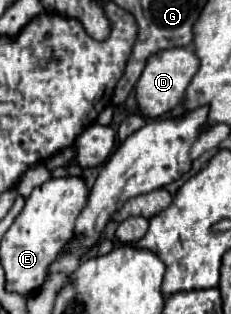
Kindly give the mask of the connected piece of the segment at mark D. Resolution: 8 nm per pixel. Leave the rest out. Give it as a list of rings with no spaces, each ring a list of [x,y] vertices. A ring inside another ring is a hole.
[[[169,48],[163,52],[157,52],[147,60],[147,66],[135,86],[139,110],[145,118],[159,118],[167,112],[171,112],[185,96],[185,90],[191,82],[191,78],[199,70],[199,58],[193,52],[193,48]]]

